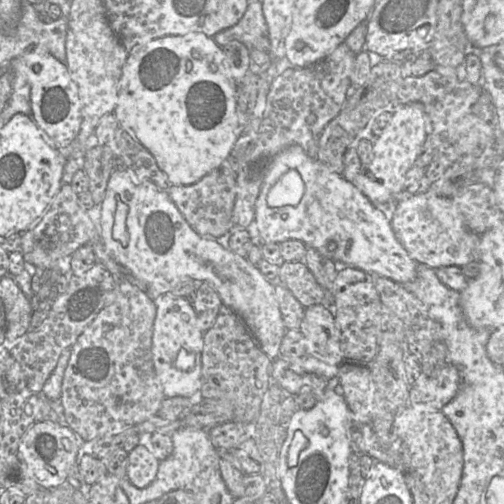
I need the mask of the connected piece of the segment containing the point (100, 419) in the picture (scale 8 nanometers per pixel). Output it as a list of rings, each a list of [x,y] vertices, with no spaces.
[[[116,279],[112,301],[70,348],[60,401],[67,426],[85,441],[112,436],[157,416],[165,396],[155,374],[151,341],[155,302],[142,284]]]

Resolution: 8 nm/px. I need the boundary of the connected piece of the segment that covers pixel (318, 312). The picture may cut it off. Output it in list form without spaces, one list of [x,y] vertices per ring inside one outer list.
[[[314,304],[304,308],[299,330],[305,340],[306,354],[330,365],[344,361],[332,306]]]

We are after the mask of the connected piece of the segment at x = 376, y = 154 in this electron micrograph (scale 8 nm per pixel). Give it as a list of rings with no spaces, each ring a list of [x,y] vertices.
[[[421,103],[406,104],[392,114],[382,133],[372,143],[371,162],[360,171],[362,189],[359,190],[374,205],[392,208],[395,204],[393,199],[402,188],[406,173],[415,165],[426,137],[426,114]]]

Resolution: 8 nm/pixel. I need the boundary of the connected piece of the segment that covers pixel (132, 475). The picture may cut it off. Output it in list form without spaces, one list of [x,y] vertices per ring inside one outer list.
[[[138,444],[128,454],[126,478],[138,489],[143,489],[155,479],[159,460],[147,444]]]

